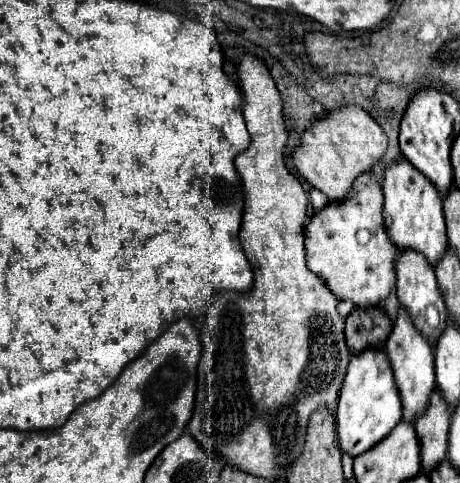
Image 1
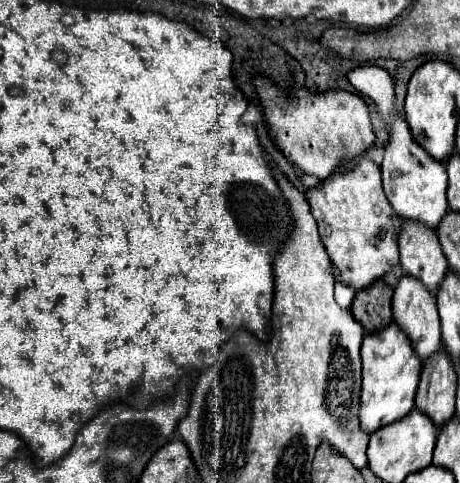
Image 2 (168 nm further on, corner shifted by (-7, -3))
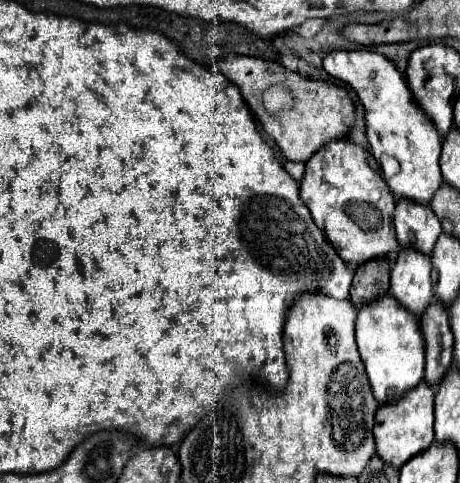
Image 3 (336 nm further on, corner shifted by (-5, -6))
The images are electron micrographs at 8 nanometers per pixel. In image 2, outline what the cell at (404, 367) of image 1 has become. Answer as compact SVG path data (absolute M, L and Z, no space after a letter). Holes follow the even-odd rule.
M403 274L399 284L395 286L395 294L393 294L393 320L399 324L399 328L403 332L407 332L407 336L413 342L413 348L417 352L417 356L425 362L433 352L437 352L437 348L441 348L441 324L439 324L439 314L437 314L437 304L435 304L435 296L433 292L421 284L417 278Z

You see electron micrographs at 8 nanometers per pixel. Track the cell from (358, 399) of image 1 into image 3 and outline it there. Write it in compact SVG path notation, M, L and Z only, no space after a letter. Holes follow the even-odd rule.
M391 295L377 299L359 309L357 315L357 347L363 359L373 397L377 405L395 403L423 381L425 371L425 341L419 321L409 315Z

